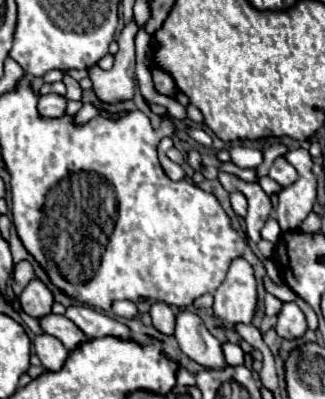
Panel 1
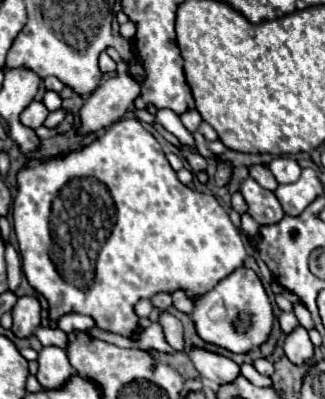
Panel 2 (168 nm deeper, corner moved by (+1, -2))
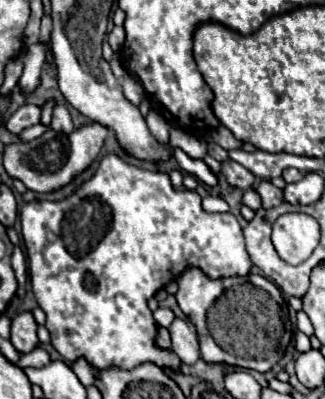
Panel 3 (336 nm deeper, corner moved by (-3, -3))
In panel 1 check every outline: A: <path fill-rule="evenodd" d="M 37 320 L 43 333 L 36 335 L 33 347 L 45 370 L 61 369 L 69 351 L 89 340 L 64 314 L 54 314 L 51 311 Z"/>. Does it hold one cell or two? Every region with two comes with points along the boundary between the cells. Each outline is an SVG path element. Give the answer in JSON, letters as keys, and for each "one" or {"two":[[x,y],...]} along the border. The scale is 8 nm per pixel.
{"A":{"two":[[43,333],[47,332],[54,335],[68,351]]}}

